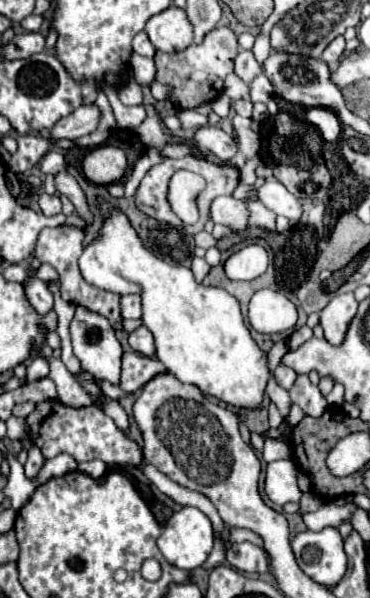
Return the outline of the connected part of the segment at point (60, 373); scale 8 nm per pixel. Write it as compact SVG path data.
M50 357L50 379L56 383L58 389L58 399L64 405L74 405L74 407L90 407L96 405L96 397L90 397L86 389L72 377L72 373L66 369L66 365L60 359Z

